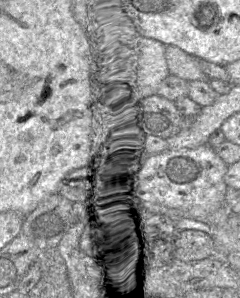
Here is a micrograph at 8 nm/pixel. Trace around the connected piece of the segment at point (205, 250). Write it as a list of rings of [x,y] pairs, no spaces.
[[[199,230],[180,231],[176,241],[176,259],[193,262],[215,256],[212,236]]]

